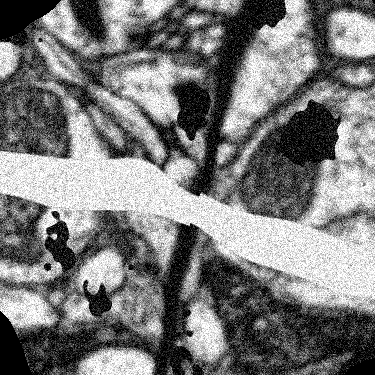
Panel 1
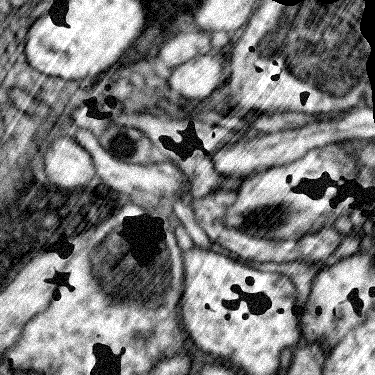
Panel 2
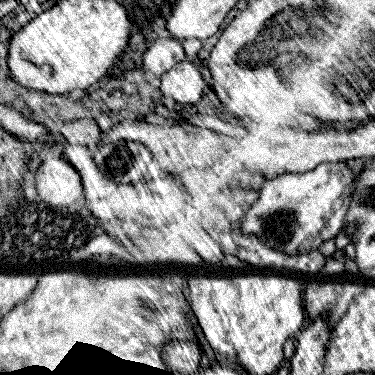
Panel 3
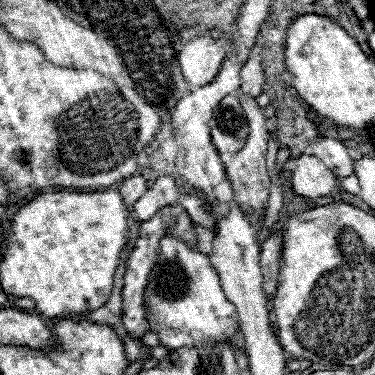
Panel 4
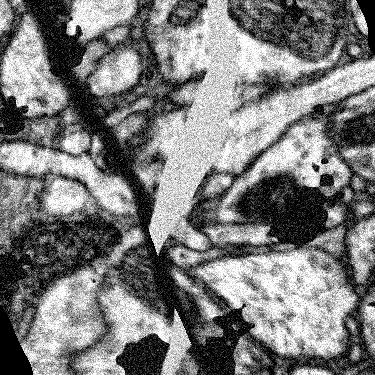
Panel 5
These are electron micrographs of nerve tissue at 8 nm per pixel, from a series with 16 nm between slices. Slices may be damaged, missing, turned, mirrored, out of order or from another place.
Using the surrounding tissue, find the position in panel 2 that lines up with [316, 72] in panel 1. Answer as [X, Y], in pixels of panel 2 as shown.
[193, 342]

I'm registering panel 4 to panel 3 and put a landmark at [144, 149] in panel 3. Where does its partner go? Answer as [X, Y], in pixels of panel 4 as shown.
[242, 144]

